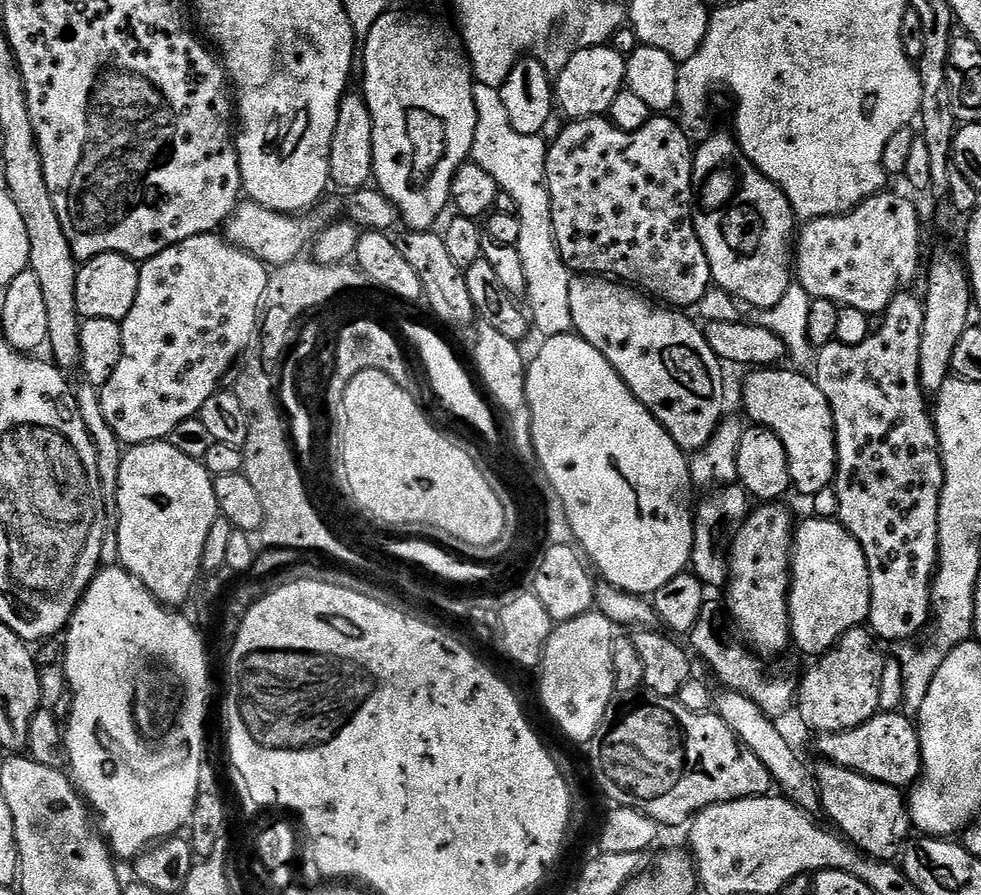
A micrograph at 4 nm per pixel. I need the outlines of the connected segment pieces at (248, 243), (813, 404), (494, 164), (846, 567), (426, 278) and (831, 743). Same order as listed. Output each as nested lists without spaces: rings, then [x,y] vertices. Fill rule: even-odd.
[[[365,186],[357,188],[347,193],[348,201],[344,201],[340,196],[329,195],[320,201],[315,208],[303,214],[285,214],[275,212],[261,204],[255,204],[250,199],[237,203],[236,209],[226,221],[226,239],[228,243],[236,248],[243,248],[251,256],[257,256],[266,266],[279,266],[289,264],[291,260],[301,259],[305,255],[304,247],[311,245],[320,233],[325,232],[332,224],[341,219],[340,216],[345,212],[347,219],[361,230],[369,232],[393,231],[395,224],[401,223],[400,212],[380,193],[375,186]]]
[[[773,366],[749,371],[744,380],[744,408],[753,425],[768,428],[786,450],[786,458],[792,475],[792,488],[800,491],[805,498],[817,496],[824,488],[829,487],[836,479],[836,431],[834,418],[830,410],[830,402],[826,402],[826,394],[816,384],[811,375],[803,376],[803,371],[791,367]]]
[[[476,84],[474,87],[474,102],[478,110],[478,126],[474,130],[474,146],[470,157],[471,163],[482,166],[494,182],[498,182],[501,192],[505,192],[517,204],[516,216],[520,220],[522,231],[518,233],[516,249],[522,258],[522,270],[526,270],[526,308],[530,313],[530,324],[533,329],[541,332],[541,337],[563,336],[573,331],[570,318],[570,282],[573,273],[569,272],[566,262],[562,262],[562,254],[554,238],[554,218],[550,190],[546,178],[546,154],[548,144],[543,135],[531,136],[518,134],[514,126],[510,126],[510,114],[506,114],[506,106],[502,106],[500,89]]]
[[[811,518],[795,525],[790,575],[792,587],[788,589],[788,609],[792,627],[792,644],[811,658],[819,658],[830,651],[852,628],[859,628],[870,614],[870,570],[862,546],[832,518]]]
[[[404,230],[401,236],[395,237],[395,241],[402,258],[406,258],[406,262],[414,266],[418,278],[422,278],[423,299],[428,300],[433,314],[448,324],[471,325],[478,313],[470,298],[470,289],[466,286],[465,269],[446,250],[443,235],[436,230]]]
[[[903,711],[880,712],[854,730],[825,732],[815,739],[817,750],[827,763],[852,768],[871,780],[904,790],[917,783],[922,775],[920,734],[917,725]]]

